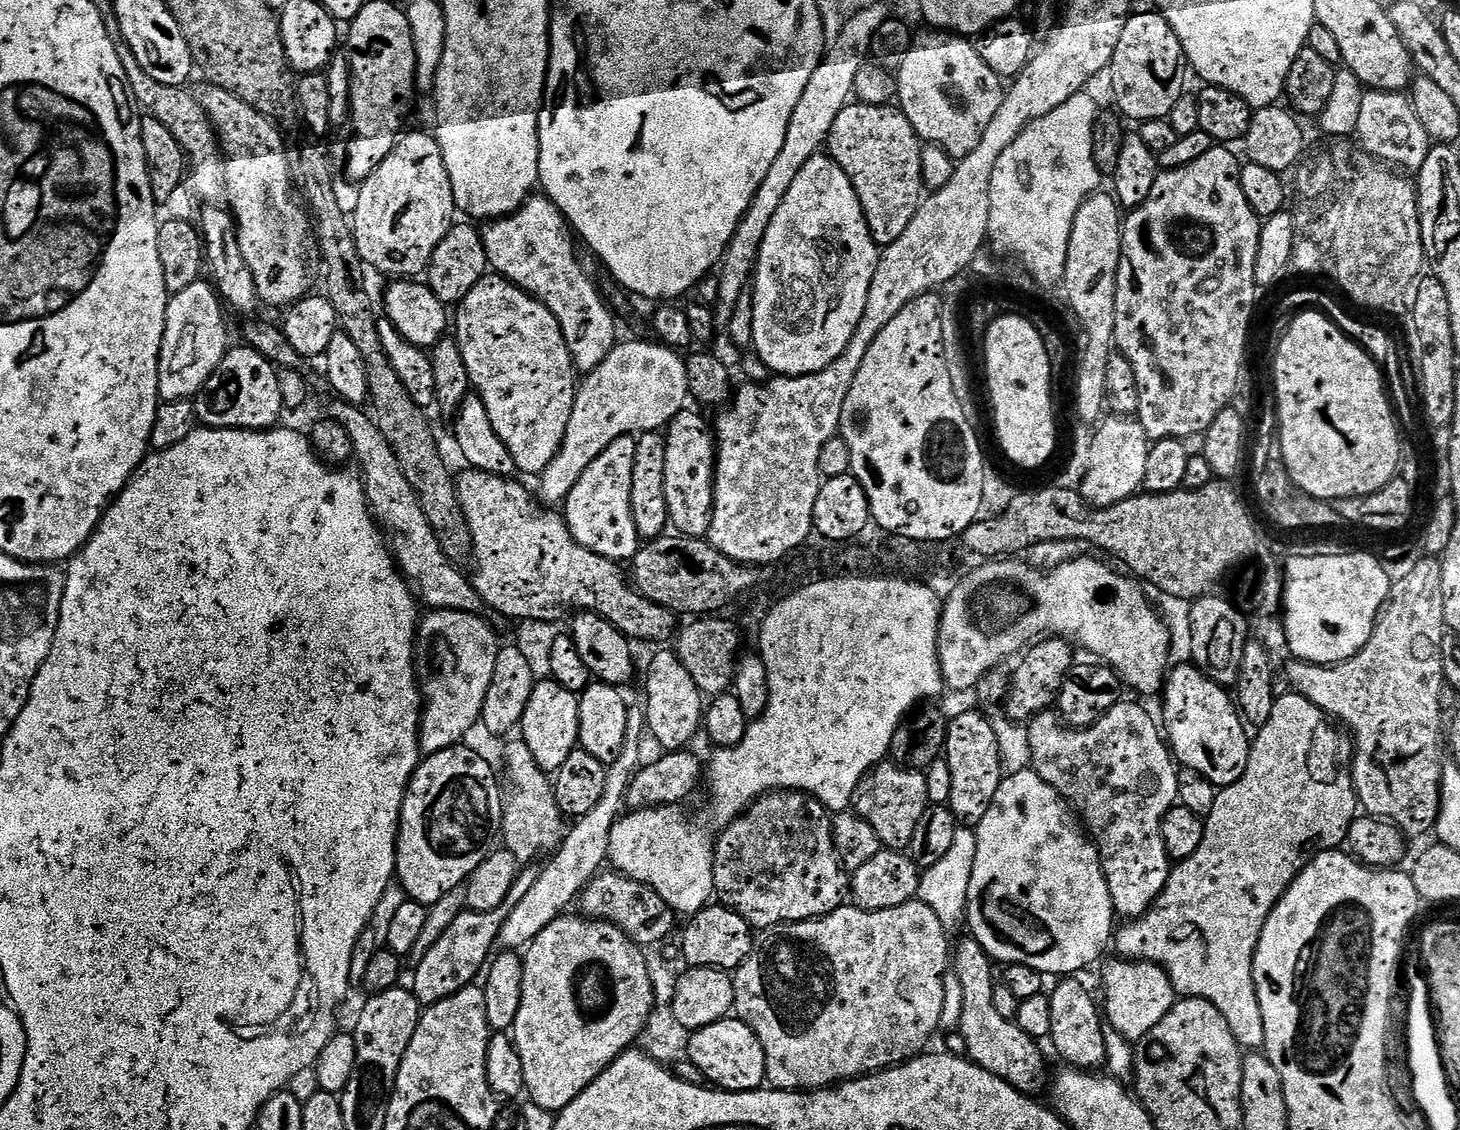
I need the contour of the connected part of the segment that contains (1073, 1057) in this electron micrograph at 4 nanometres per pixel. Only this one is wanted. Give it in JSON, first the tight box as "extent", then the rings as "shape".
{"extent":[1050,978,1108,1070],"shape":[[[1064,978],[1059,981],[1060,988],[1050,996],[1050,1015],[1052,1018],[1052,1031],[1050,1041],[1056,1047],[1056,1052],[1065,1061],[1065,1065],[1077,1070],[1088,1070],[1093,1067],[1092,1060],[1100,1064],[1108,1056],[1108,1044],[1104,1041],[1104,1028],[1106,1020],[1102,1015],[1102,1008],[1096,1005],[1096,1000],[1079,984],[1079,979]]]}

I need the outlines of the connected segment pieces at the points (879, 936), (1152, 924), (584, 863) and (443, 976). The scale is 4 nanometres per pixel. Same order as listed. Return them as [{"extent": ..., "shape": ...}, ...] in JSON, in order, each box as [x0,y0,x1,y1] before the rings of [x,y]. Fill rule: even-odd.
[{"extent":[735,898,948,1090],"shape":[[[913,898],[902,906],[894,906],[886,910],[866,910],[859,906],[841,906],[819,920],[803,920],[793,924],[778,924],[767,929],[759,937],[764,948],[754,948],[754,951],[739,968],[735,969],[736,1007],[735,1015],[748,1024],[756,1032],[756,1037],[762,1042],[768,1067],[767,1083],[776,1090],[815,1090],[835,1086],[843,1081],[866,1076],[893,1065],[899,1066],[905,1060],[921,1055],[928,1044],[928,1039],[941,1027],[940,1019],[944,1009],[944,986],[948,972],[948,940],[938,914],[930,910],[918,898]],[[800,956],[808,960],[808,964],[800,964]]]},{"extent":[1114,896,1264,1049],"shape":[[[1160,896],[1143,916],[1125,923],[1128,925],[1115,933],[1114,948],[1116,944],[1120,951],[1117,953],[1124,958],[1160,965],[1181,997],[1209,1000],[1227,1018],[1241,1049],[1263,1049],[1264,1020],[1260,1016],[1256,983],[1252,977],[1252,955],[1256,952],[1256,944],[1248,944],[1248,948],[1236,944],[1236,940],[1220,940],[1220,944],[1212,944],[1212,940],[1204,936],[1204,924],[1196,924],[1196,920],[1188,924],[1188,920],[1180,920],[1176,912],[1168,916],[1164,904],[1168,904],[1168,900]],[[1160,916],[1168,916],[1168,920],[1160,924]]]},{"extent":[498,764,628,950],"shape":[[[618,764],[611,765],[605,771],[603,795],[599,802],[573,823],[574,828],[567,831],[560,847],[550,858],[552,860],[503,922],[498,934],[503,949],[520,950],[531,944],[542,930],[559,917],[561,910],[558,905],[564,905],[572,896],[568,891],[571,882],[591,879],[602,866],[601,862],[607,861],[611,830],[623,813],[622,806],[628,792],[628,782],[622,778],[620,767]]]},{"extent":[414,910,491,1005],"shape":[[[472,910],[459,911],[452,924],[443,931],[438,942],[430,948],[426,958],[414,968],[414,993],[421,1005],[436,1004],[439,1000],[453,996],[455,992],[461,992],[475,981],[473,979],[484,962],[486,964],[491,957],[490,938],[486,934],[480,935],[484,930],[483,922],[483,918]]]}]

